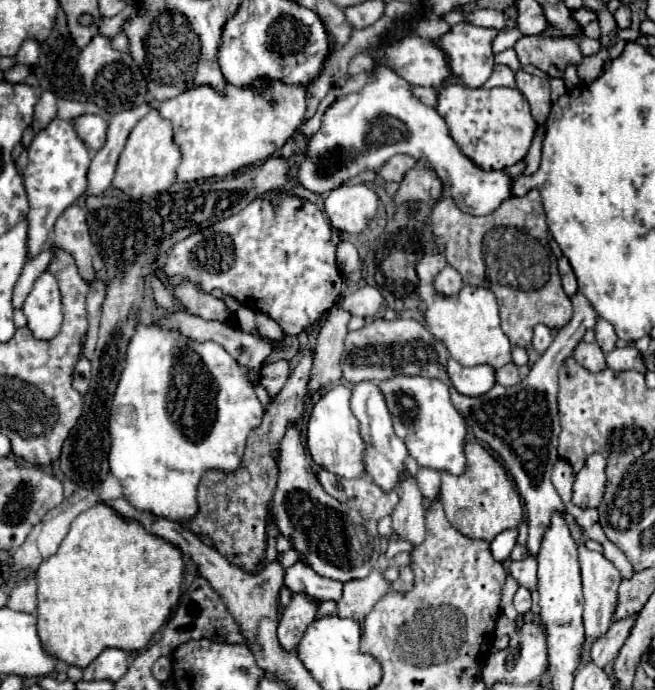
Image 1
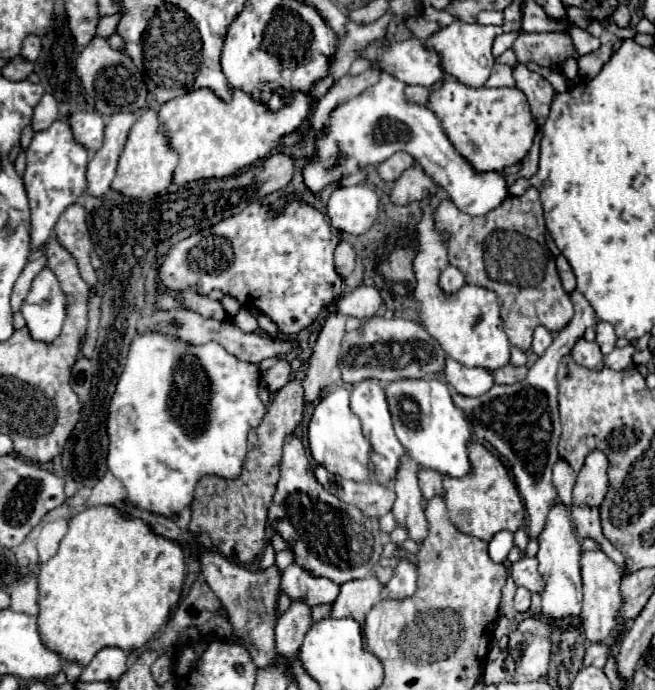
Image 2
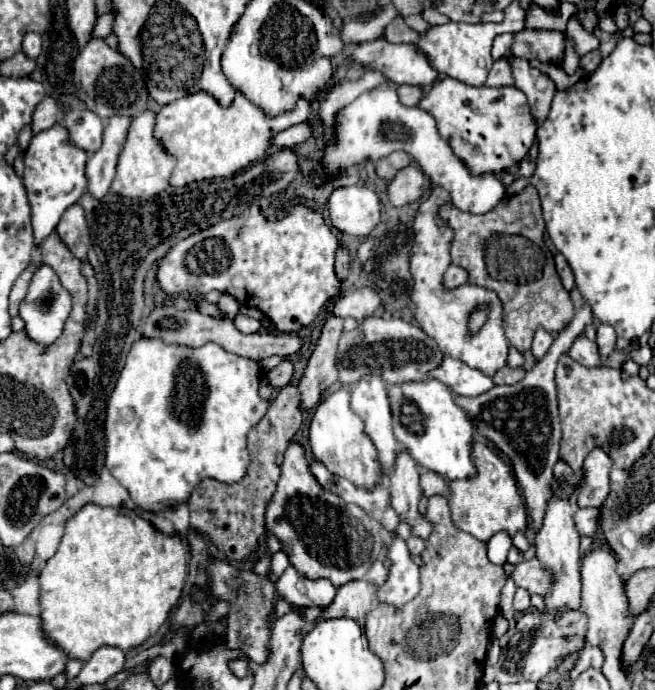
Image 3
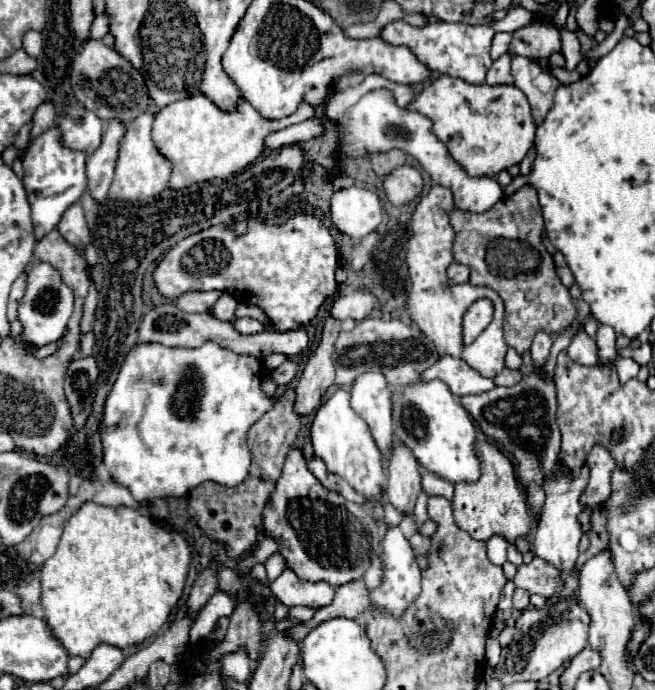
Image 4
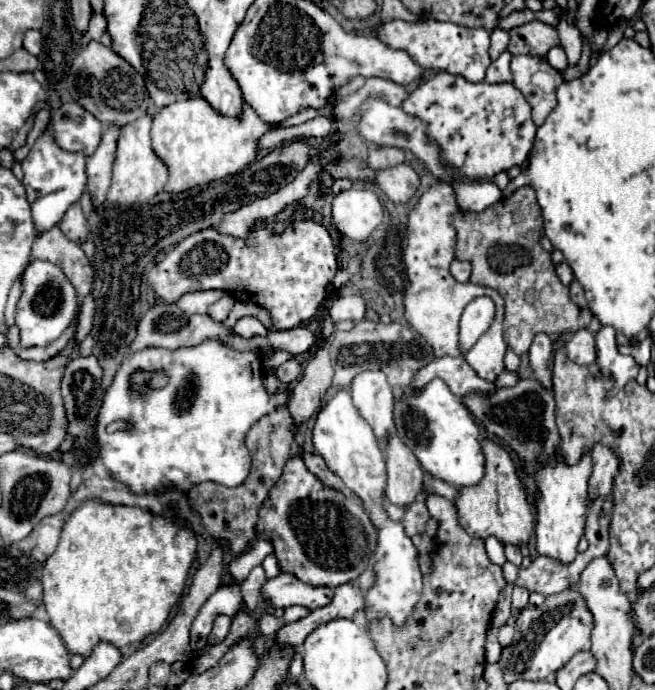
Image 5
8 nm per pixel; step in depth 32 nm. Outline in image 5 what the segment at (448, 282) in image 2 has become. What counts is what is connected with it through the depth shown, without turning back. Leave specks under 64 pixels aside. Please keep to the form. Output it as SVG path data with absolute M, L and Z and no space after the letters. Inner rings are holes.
M454 260L450 266L450 274L454 276L456 282L468 282L470 270L472 270L470 262L460 262L460 260Z

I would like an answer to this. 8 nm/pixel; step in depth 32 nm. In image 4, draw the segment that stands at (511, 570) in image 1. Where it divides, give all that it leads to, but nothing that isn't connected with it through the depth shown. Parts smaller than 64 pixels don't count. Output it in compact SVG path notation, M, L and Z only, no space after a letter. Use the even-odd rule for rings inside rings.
M534 556L532 562L518 566L514 584L518 588L528 590L530 594L540 594L540 596L548 598L554 594L554 590L560 588L562 582L560 582L560 572L554 566L540 560L538 556Z

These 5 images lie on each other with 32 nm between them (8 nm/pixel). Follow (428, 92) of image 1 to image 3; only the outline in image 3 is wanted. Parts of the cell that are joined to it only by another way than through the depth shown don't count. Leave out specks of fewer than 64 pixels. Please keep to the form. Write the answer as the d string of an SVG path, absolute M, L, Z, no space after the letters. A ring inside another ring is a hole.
M402 86L400 88L400 100L406 106L416 106L424 98L424 90L420 86Z

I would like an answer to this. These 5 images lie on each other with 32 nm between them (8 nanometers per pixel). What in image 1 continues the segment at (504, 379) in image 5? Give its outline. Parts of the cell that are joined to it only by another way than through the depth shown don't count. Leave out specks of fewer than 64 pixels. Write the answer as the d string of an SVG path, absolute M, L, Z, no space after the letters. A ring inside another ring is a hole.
M506 364L504 368L496 370L496 382L502 386L514 386L522 382L522 378L530 372L530 366L516 366L516 364Z

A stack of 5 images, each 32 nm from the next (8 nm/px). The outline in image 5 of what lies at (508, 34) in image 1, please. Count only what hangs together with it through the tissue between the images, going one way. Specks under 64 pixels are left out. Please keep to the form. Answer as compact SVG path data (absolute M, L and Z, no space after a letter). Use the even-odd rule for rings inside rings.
M494 30L490 40L492 40L492 44L490 44L490 58L496 60L496 58L508 48L510 36L508 36L508 32L504 32L504 30Z

